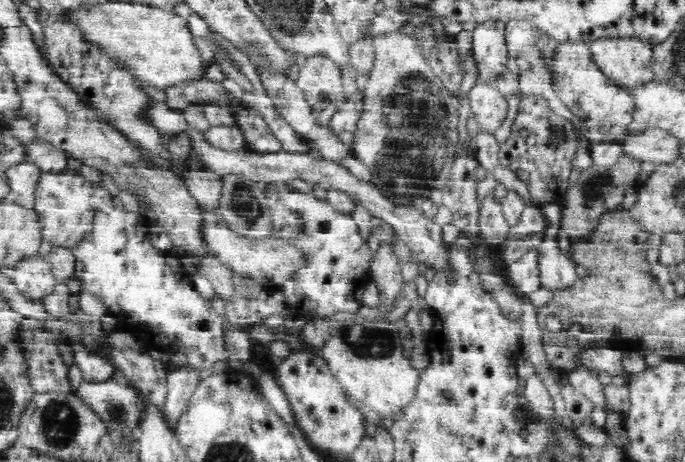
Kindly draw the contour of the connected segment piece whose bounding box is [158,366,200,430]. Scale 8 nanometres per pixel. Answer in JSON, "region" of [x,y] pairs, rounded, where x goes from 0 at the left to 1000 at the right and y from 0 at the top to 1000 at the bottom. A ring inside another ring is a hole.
{"region":[[[279,792],[250,794],[242,810],[244,853],[234,870],[231,887],[251,931],[257,931],[266,894],[272,887],[277,861],[283,857],[291,820],[291,801]]]}

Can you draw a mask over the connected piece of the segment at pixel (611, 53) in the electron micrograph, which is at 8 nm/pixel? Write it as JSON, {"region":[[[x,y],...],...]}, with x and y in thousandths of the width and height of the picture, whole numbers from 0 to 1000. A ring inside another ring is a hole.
{"region":[[[879,80],[858,93],[863,130],[888,169],[899,175],[902,186],[923,186],[926,190],[959,177],[953,154],[953,95],[937,84],[905,80]]]}

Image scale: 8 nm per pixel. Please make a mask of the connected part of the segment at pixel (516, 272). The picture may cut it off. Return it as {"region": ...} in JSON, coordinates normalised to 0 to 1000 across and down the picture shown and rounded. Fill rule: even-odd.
{"region":[[[782,543],[771,545],[762,563],[743,571],[745,606],[755,639],[768,645],[772,634],[787,628],[787,587]]]}

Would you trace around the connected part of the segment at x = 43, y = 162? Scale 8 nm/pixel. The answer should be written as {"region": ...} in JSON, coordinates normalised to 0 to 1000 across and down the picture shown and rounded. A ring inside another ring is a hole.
{"region":[[[51,294],[38,316],[38,346],[53,355],[64,374],[79,374],[96,361],[99,333],[70,305]]]}

